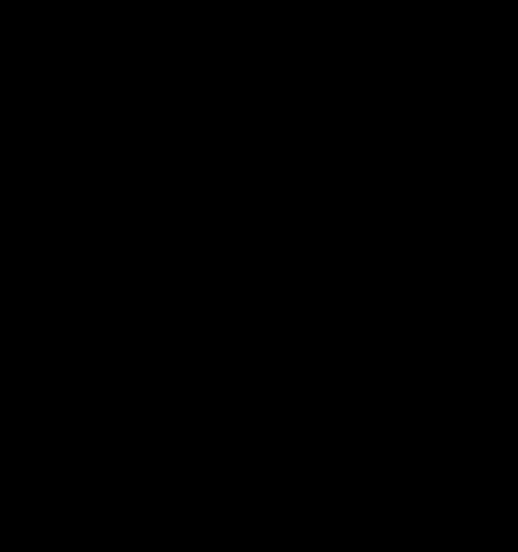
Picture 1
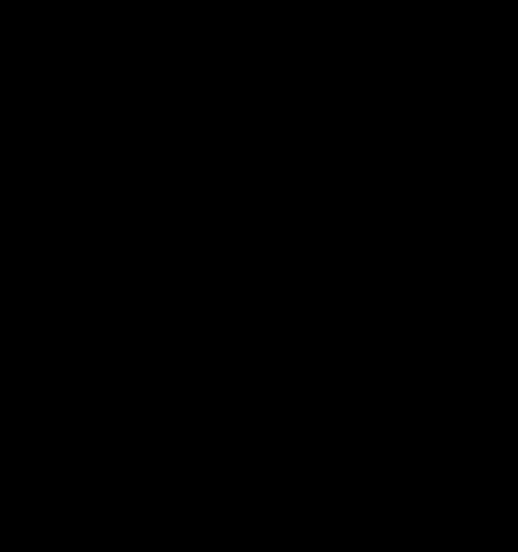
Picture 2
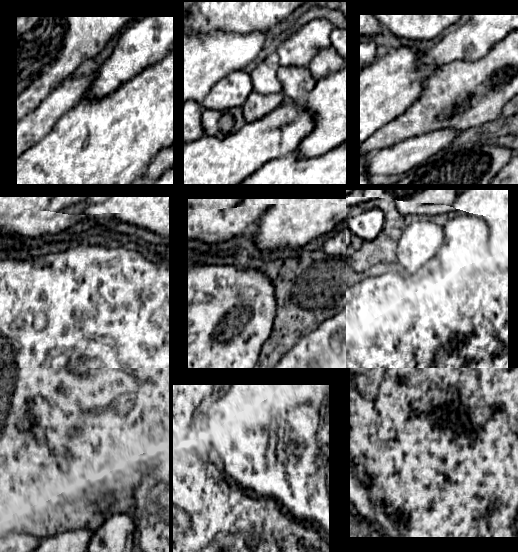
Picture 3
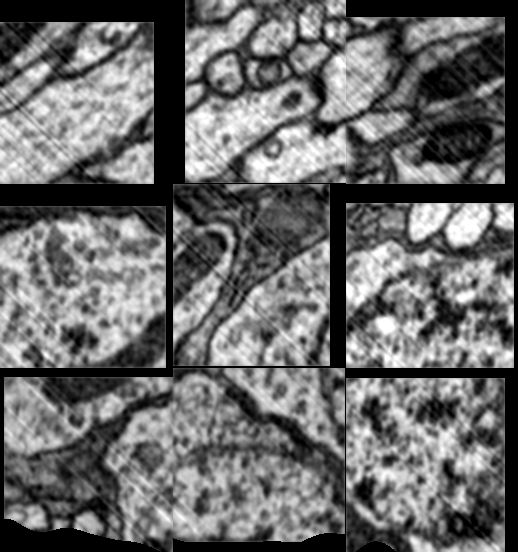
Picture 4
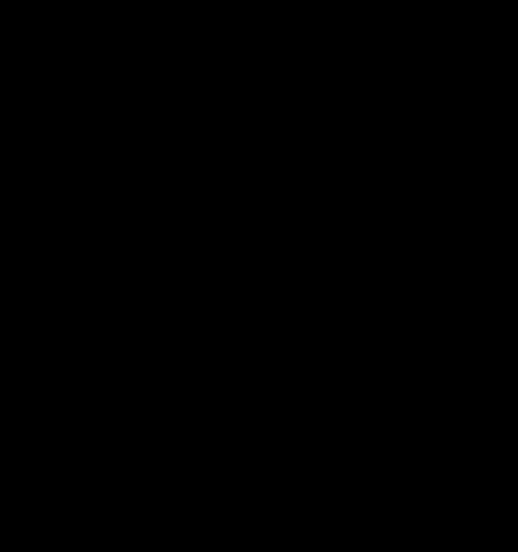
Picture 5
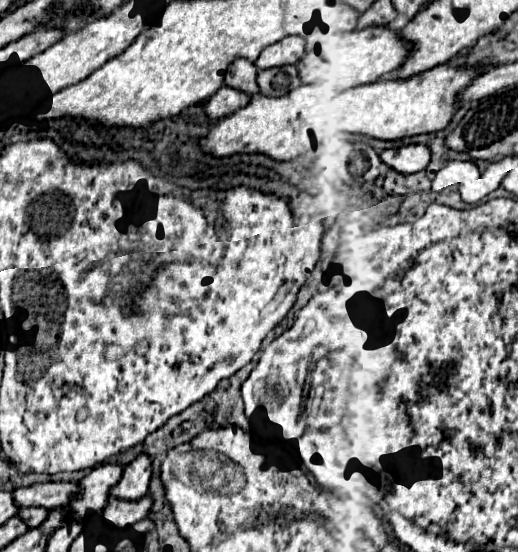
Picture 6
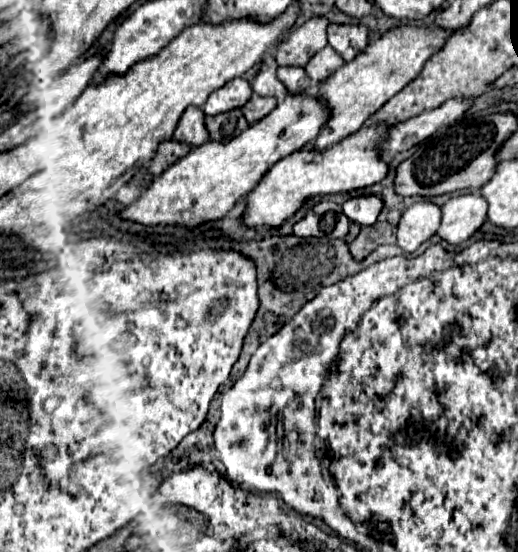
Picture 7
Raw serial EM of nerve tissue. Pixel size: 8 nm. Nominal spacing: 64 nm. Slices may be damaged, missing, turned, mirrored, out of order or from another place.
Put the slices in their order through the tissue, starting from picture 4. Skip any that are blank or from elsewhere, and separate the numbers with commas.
4, 3, 7, 6

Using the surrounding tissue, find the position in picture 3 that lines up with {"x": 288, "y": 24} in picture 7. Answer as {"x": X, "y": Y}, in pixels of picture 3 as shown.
{"x": 294, "y": 21}

